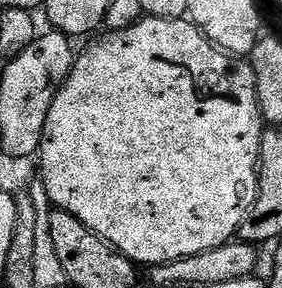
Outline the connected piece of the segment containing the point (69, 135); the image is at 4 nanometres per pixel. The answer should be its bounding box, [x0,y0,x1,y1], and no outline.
[38,16,266,267]

